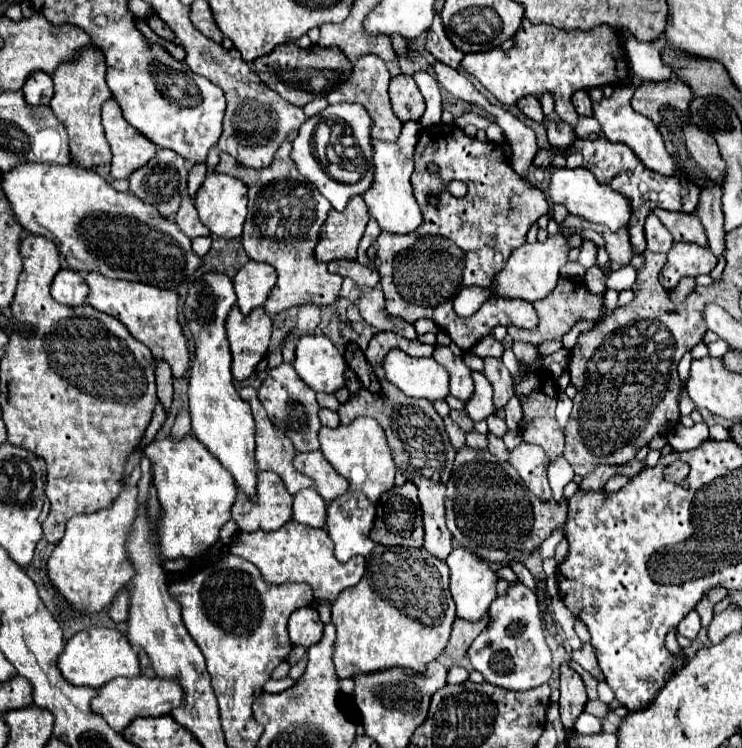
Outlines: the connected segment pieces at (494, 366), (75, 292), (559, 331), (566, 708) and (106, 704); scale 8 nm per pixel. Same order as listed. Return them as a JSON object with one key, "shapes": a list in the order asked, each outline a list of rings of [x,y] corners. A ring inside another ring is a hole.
{"shapes":[[[[485,358],[485,370],[483,370],[483,374],[491,382],[491,386],[493,386],[495,408],[503,410],[505,404],[509,402],[509,398],[515,394],[515,390],[513,390],[513,378],[511,378],[509,370],[503,366],[501,360],[497,360],[497,358]]],[[[65,268],[65,270],[59,270],[53,284],[51,284],[51,296],[59,302],[59,304],[65,304],[65,306],[81,306],[85,304],[85,298],[89,294],[89,286],[85,284],[85,280]]],[[[559,278],[559,284],[555,286],[555,290],[547,298],[533,302],[533,306],[539,316],[539,326],[535,330],[515,330],[515,340],[529,342],[529,344],[541,344],[545,340],[559,340],[581,318],[597,322],[603,316],[603,294],[589,292],[583,282],[575,282],[573,278]]],[[[565,662],[559,668],[559,706],[561,706],[561,720],[565,724],[565,730],[571,732],[573,730],[573,722],[577,720],[577,716],[585,710],[587,704],[587,694],[585,694],[585,684],[581,680],[581,676]]],[[[137,676],[137,678],[117,678],[109,684],[103,684],[97,690],[97,696],[91,700],[91,710],[99,716],[105,718],[105,722],[117,730],[123,732],[125,724],[129,724],[131,720],[139,718],[139,716],[163,716],[169,714],[175,706],[181,704],[183,698],[183,690],[175,684],[175,680],[159,680],[159,678],[145,678],[145,676]]]]}

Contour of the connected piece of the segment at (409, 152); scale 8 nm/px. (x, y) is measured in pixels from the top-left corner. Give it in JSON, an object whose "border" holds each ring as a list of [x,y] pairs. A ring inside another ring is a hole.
{"border":[[[405,122],[401,136],[395,142],[373,138],[373,184],[369,192],[363,194],[363,200],[369,208],[369,214],[379,222],[381,230],[409,234],[415,232],[421,224],[421,210],[413,198],[413,188],[409,176],[413,172],[413,150],[417,144],[417,132],[421,126],[417,122]]]}

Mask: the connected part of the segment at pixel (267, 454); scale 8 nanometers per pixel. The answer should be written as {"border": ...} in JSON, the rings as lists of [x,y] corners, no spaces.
{"border":[[[247,386],[247,388],[239,390],[239,396],[241,396],[245,402],[249,402],[251,410],[253,410],[253,418],[255,418],[255,462],[257,462],[257,468],[259,468],[259,470],[271,470],[271,472],[279,474],[281,480],[285,482],[285,488],[287,488],[291,494],[297,494],[299,490],[313,486],[313,480],[311,480],[309,476],[305,476],[305,474],[301,474],[301,472],[297,472],[297,470],[293,468],[295,446],[291,444],[291,440],[289,440],[283,432],[279,432],[277,428],[273,428],[273,424],[269,422],[269,418],[267,418],[267,414],[265,414],[263,404],[261,404],[259,398],[257,398],[257,390],[251,388],[251,386]]]}

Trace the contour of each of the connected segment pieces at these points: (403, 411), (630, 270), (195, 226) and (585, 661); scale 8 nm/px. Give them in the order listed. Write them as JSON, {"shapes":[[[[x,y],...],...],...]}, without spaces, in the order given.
{"shapes":[[[[381,380],[381,396],[361,388],[353,394],[345,404],[339,406],[341,424],[351,424],[357,416],[371,416],[379,422],[379,426],[387,434],[387,444],[391,448],[391,456],[395,460],[397,470],[401,470],[409,482],[419,488],[419,504],[423,512],[423,526],[425,526],[425,544],[423,548],[445,560],[451,552],[451,532],[445,526],[445,484],[451,476],[455,448],[449,442],[449,436],[443,426],[443,418],[435,412],[433,404],[425,398],[409,398],[399,392],[387,380]]],[[[631,264],[607,274],[607,288],[613,288],[617,292],[629,290],[633,282],[635,282],[635,268]]],[[[185,198],[181,202],[181,208],[179,212],[175,214],[175,222],[177,226],[181,228],[181,232],[185,232],[185,236],[189,238],[197,238],[197,236],[209,236],[211,232],[201,224],[199,216],[197,216],[197,210],[193,206],[193,202],[189,198]]],[[[585,644],[583,650],[573,652],[573,660],[575,660],[579,666],[583,666],[589,674],[593,674],[597,682],[603,682],[603,674],[601,674],[601,670],[599,670],[599,666],[597,666],[597,658],[595,658],[595,652],[593,652],[591,644]]]]}

